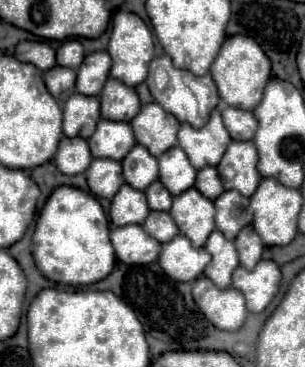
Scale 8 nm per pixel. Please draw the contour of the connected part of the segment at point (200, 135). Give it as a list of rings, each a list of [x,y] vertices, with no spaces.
[[[218,110],[210,114],[204,128],[196,130],[190,124],[182,124],[178,130],[178,146],[188,154],[188,160],[196,170],[204,166],[216,166],[224,156],[224,150],[232,142]]]

